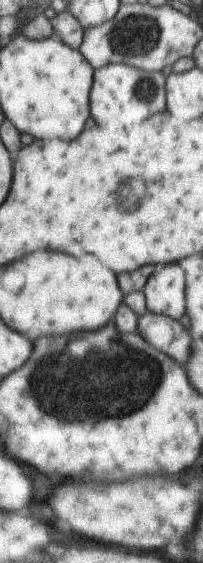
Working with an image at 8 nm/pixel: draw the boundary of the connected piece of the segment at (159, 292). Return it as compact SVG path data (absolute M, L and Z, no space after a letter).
M165 264L155 266L151 276L141 290L144 295L145 305L149 313L164 315L168 318L178 320L186 312L186 284L183 278L183 270L177 264Z

